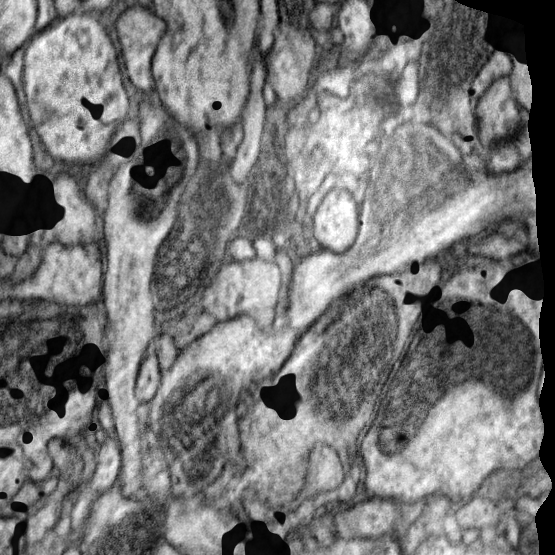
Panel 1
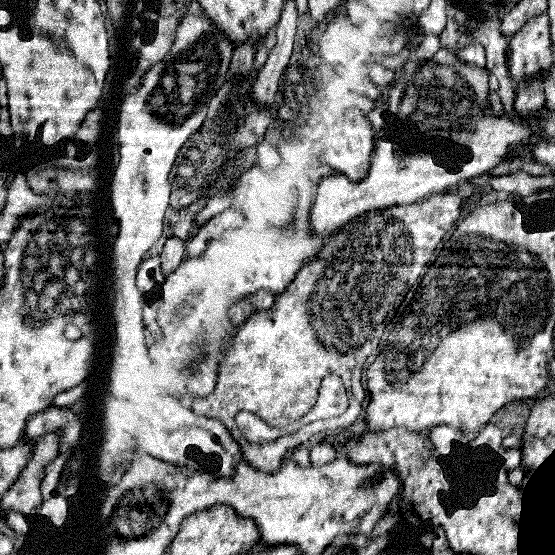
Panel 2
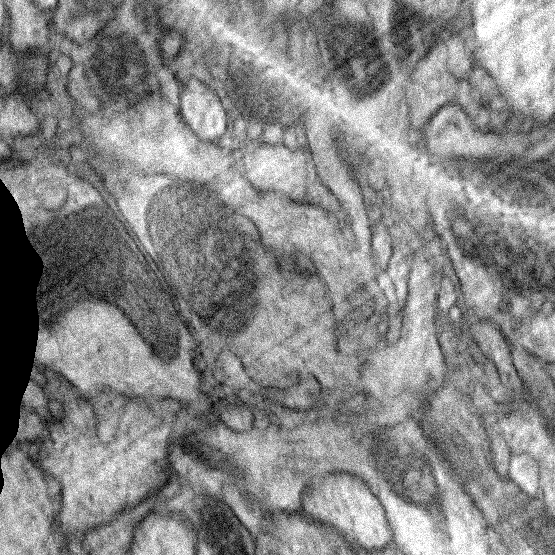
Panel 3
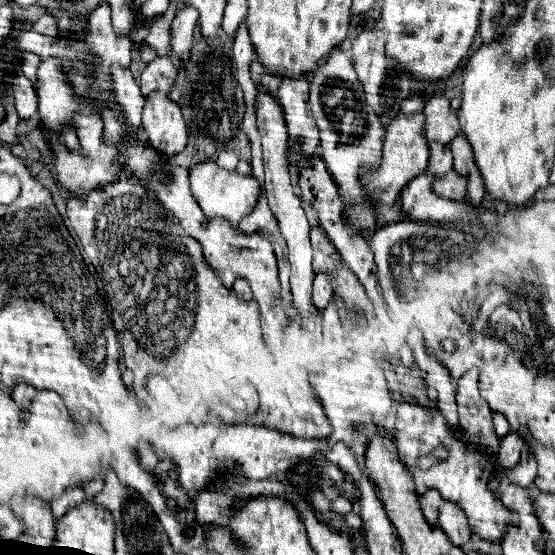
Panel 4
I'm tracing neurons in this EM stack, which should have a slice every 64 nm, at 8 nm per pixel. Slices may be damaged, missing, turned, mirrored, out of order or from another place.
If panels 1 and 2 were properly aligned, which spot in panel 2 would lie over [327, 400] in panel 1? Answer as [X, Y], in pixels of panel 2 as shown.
[333, 327]

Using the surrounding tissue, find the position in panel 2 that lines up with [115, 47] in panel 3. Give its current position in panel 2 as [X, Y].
[441, 75]

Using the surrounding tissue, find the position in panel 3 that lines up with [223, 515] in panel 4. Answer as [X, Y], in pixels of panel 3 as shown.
[296, 501]

